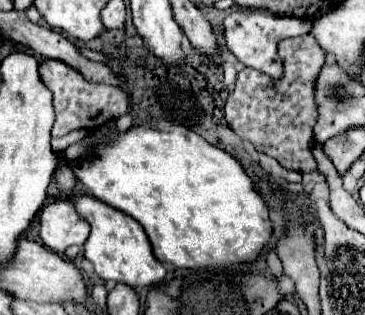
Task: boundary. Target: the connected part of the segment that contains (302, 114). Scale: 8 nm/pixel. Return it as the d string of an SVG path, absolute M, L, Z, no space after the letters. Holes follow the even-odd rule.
M302 34L296 38L282 40L280 58L284 62L284 74L278 80L272 80L270 76L252 68L242 68L238 72L232 92L248 92L248 94L238 102L232 102L232 92L230 92L224 106L226 122L240 138L250 140L258 152L276 158L284 168L296 172L316 170L316 160L312 154L314 148L312 128L318 118L316 80L326 62L326 56L310 34ZM300 70L306 70L306 80Z

